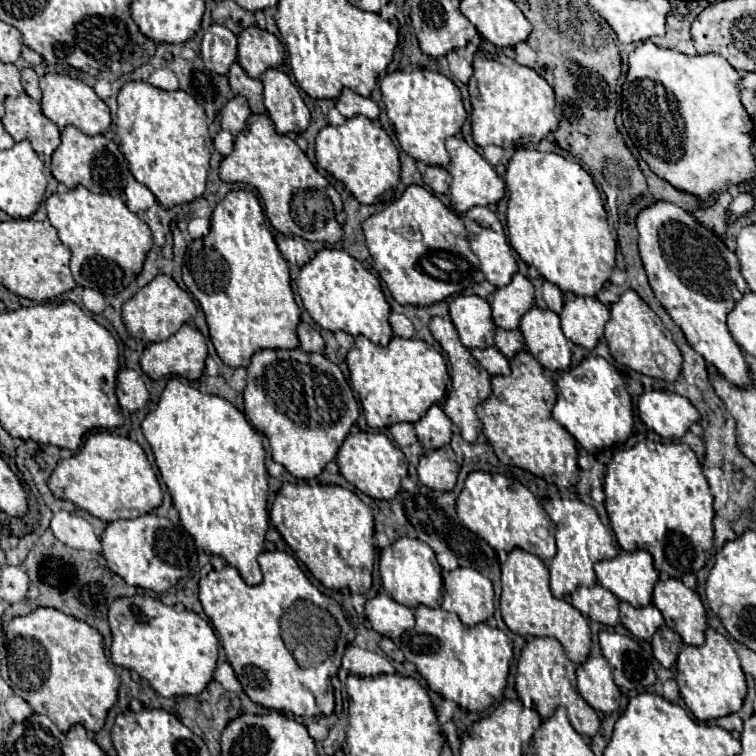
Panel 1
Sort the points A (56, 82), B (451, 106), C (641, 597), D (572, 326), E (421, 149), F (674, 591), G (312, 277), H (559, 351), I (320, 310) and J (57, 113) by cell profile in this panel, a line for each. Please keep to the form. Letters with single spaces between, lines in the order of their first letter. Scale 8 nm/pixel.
A J
B E
C
D
F
G I
H

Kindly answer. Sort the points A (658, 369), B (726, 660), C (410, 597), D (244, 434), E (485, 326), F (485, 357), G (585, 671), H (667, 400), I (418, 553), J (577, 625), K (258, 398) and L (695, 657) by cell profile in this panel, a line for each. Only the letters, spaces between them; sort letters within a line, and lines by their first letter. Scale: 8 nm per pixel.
A
B L
C I
D
E
F
G
H
J
K

